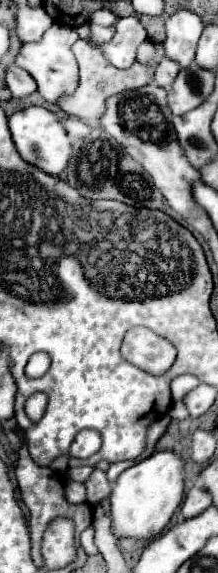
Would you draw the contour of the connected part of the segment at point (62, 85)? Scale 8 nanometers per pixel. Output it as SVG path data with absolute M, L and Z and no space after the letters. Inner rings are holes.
M53 25L45 35L43 41L39 43L25 43L19 51L17 57L17 65L21 69L25 69L39 85L39 93L43 95L45 101L55 103L59 101L59 93L67 93L67 89L75 89L75 57L71 57L71 45L73 41L77 41L79 35L73 27L67 25Z

